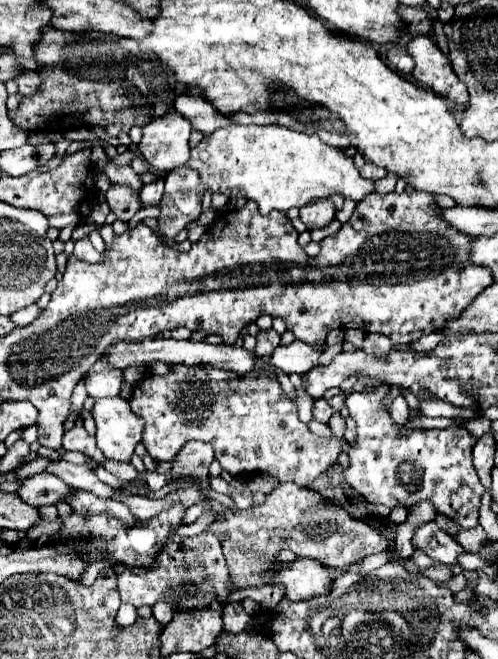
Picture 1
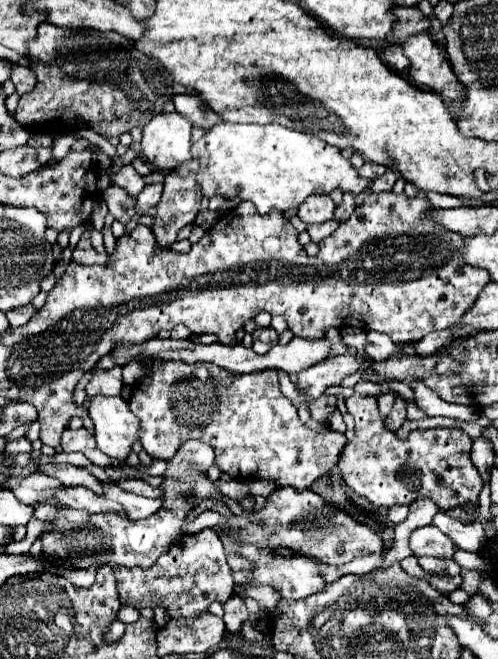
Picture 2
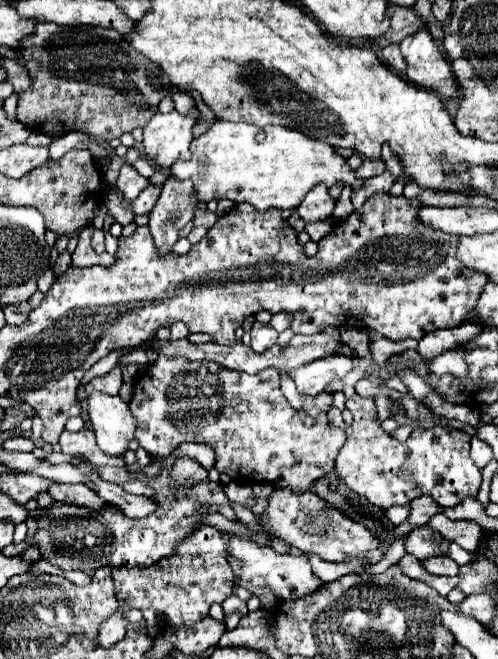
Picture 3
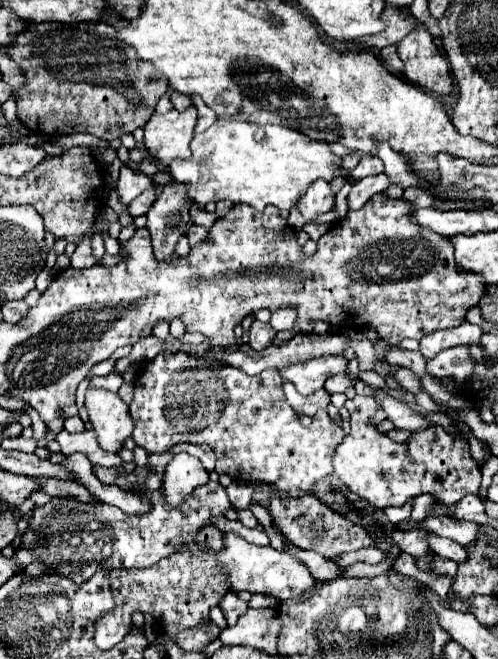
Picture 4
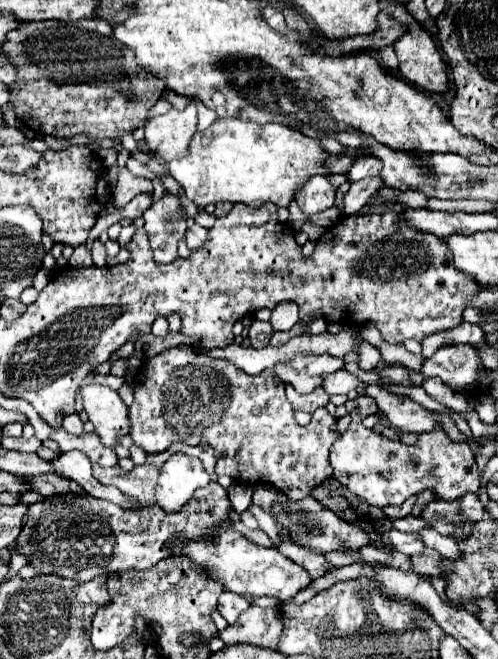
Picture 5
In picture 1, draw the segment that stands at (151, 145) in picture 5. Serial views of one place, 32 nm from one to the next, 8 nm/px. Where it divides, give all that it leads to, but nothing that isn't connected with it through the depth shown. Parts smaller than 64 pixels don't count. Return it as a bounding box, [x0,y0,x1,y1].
[138,112,190,174]

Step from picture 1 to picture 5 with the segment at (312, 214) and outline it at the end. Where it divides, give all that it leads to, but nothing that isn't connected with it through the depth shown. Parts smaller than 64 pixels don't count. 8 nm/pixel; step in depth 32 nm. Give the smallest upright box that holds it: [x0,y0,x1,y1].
[296,176,336,216]

